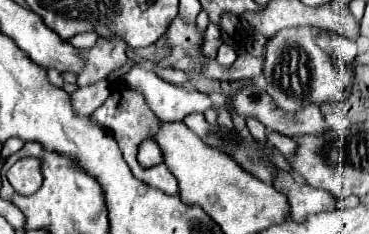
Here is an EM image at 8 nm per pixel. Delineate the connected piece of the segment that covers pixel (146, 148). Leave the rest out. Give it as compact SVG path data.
M145 140L141 146L139 146L139 164L141 166L155 166L155 164L161 164L163 158L161 158L161 150L159 146L153 142L153 140Z

